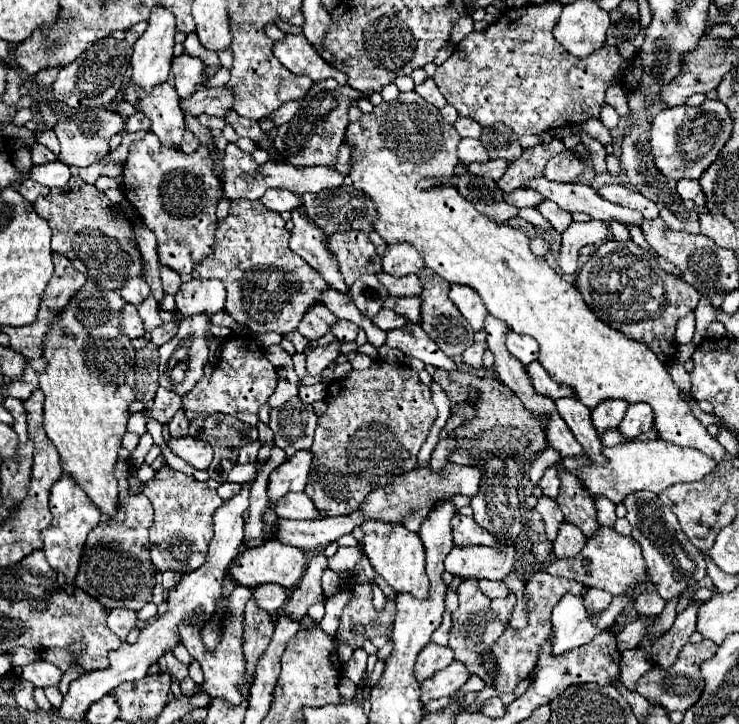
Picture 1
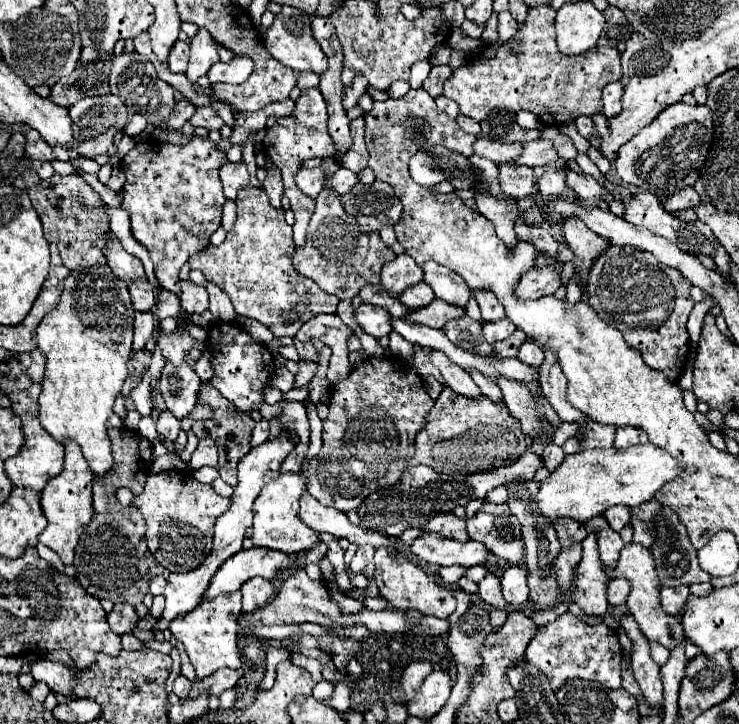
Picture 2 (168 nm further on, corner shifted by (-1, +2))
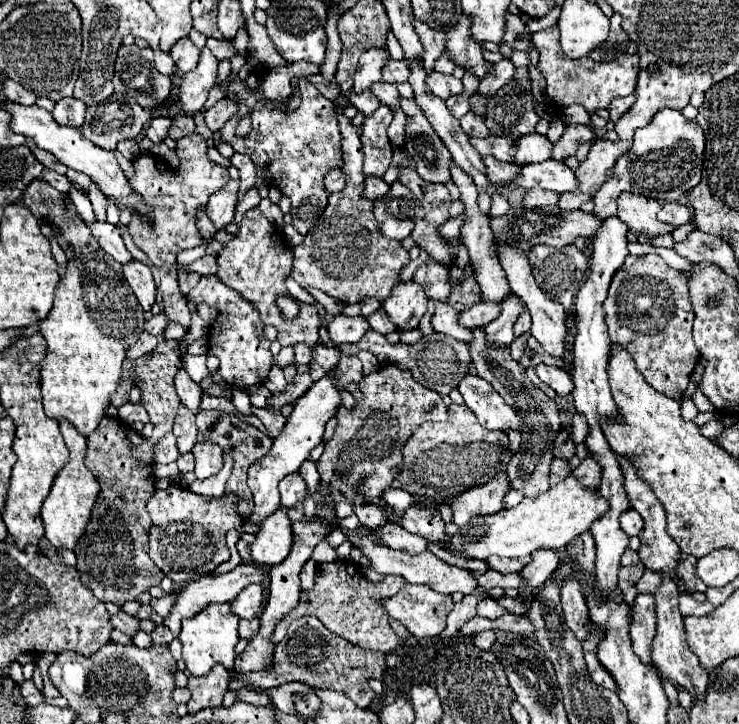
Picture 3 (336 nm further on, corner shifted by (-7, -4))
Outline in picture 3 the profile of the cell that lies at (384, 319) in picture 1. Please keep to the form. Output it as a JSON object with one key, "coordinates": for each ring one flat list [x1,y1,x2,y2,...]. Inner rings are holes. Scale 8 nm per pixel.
{"coordinates":[[338,314,336,318,332,318,326,324,326,330,328,330,330,340,336,346,338,344,356,344,368,330,368,322,366,322,366,318,348,318,344,314]]}

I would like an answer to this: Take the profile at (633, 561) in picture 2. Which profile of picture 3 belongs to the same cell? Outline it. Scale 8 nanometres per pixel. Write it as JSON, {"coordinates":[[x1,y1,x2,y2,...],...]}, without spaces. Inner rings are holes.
{"coordinates":[[664,576,664,584,660,590,656,590,656,618,658,618,658,628,656,628,656,638,652,646,652,662,658,668,660,676,668,682,672,682,676,688,684,688,686,692,692,694,694,700,704,700,706,698,706,686,708,686,708,672,700,668,698,658,694,652,690,652,686,644,686,634,684,634,684,624,682,624,682,614,678,610,678,588,676,584]]}

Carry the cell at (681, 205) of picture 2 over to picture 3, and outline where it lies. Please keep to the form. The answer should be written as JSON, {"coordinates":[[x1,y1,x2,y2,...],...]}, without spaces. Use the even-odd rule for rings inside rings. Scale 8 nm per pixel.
{"coordinates":[[666,202,664,208,660,210,660,220,664,224,670,224,670,226,678,228,678,226,682,226,682,224,686,224,690,220,690,214,692,214,690,208,686,208,686,206,678,204,678,202]]}

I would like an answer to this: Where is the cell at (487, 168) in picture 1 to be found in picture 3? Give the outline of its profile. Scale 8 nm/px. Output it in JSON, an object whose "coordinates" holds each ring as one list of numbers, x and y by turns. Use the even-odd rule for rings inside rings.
{"coordinates":[[570,124,570,126,566,126,562,140,554,146,552,158,562,162,566,156,574,154,576,148,578,148,582,142,588,142,588,140,592,140,592,130,590,130,588,126,576,126,576,124]]}

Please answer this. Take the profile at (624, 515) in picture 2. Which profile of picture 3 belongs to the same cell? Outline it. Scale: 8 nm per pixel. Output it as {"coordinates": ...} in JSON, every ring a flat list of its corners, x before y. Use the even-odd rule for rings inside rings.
{"coordinates":[[634,508,626,510,622,516,620,516,620,524,622,524,622,530,628,534,628,536,638,536,642,532,642,526,644,526,644,520,638,512,634,512]]}

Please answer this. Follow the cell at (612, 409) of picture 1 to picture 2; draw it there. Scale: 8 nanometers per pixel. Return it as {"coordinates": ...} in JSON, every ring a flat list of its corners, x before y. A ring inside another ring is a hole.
{"coordinates":[[588,422,586,440,582,440,582,448,580,450,612,446,614,432,616,432,616,426,600,426,600,422]]}

